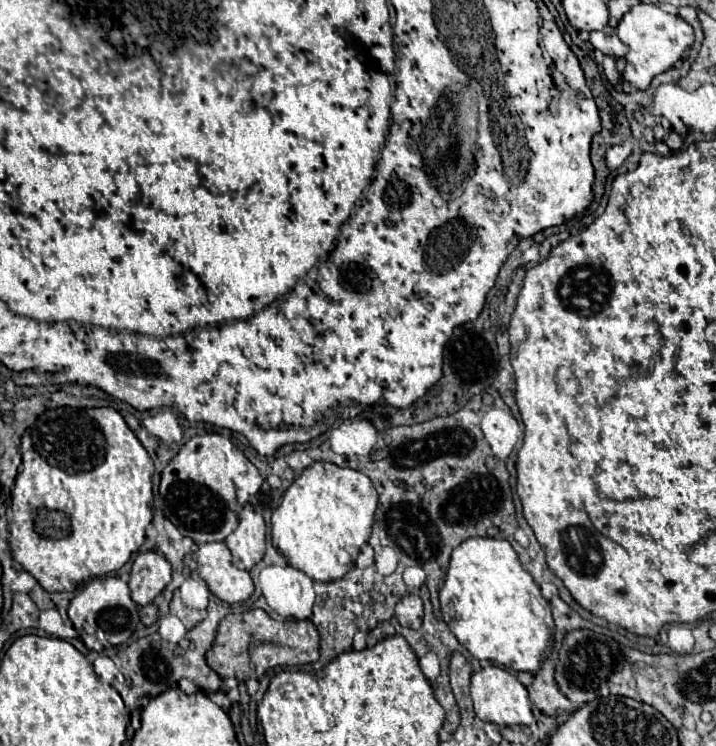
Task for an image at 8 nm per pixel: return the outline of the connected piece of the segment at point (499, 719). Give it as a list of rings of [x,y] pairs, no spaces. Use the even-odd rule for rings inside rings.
[[[491,665],[485,667],[477,673],[473,673],[470,680],[470,695],[473,699],[473,707],[475,713],[481,721],[489,721],[495,725],[503,725],[503,727],[513,727],[513,725],[531,725],[536,719],[531,713],[531,701],[527,689],[517,681],[517,675],[513,675],[511,671]]]

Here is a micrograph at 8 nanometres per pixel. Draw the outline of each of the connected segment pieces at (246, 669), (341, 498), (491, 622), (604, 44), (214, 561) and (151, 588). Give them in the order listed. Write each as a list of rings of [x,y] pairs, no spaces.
[[[263,609],[229,613],[227,617],[223,617],[211,653],[207,653],[207,663],[211,665],[211,669],[215,669],[221,677],[235,677],[239,681],[247,681],[251,677],[259,679],[267,669],[273,667],[285,665],[297,667],[313,663],[317,659],[319,659],[319,633],[309,619],[275,621]]]
[[[317,461],[307,469],[303,469],[299,477],[295,477],[295,481],[285,491],[281,505],[273,511],[271,543],[279,553],[285,555],[291,567],[307,573],[313,581],[325,583],[341,579],[355,565],[361,545],[369,541],[375,507],[377,507],[377,491],[367,475],[349,467],[347,469],[337,467],[335,463]]]
[[[491,537],[463,541],[451,555],[439,601],[449,629],[475,659],[487,659],[511,671],[527,671],[531,675],[541,669],[545,661],[543,651],[555,633],[551,605],[519,563],[509,541]]]
[[[605,27],[601,31],[593,31],[591,37],[589,37],[589,43],[593,45],[593,49],[601,51],[603,55],[609,55],[609,57],[625,57],[627,55],[627,45],[623,45],[617,37],[617,31],[613,27]]]
[[[213,541],[213,543],[205,543],[199,547],[199,551],[195,553],[195,561],[197,561],[197,573],[203,577],[203,581],[209,585],[211,593],[215,597],[219,597],[225,603],[239,603],[245,601],[253,595],[253,581],[251,581],[250,570],[237,569],[231,561],[231,551],[225,547],[225,543],[221,541]]]
[[[159,551],[139,553],[131,567],[129,589],[137,605],[149,605],[171,581],[171,565]]]

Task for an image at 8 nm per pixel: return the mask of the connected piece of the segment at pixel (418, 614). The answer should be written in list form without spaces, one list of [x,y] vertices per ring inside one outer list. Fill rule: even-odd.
[[[405,595],[397,607],[395,607],[395,617],[401,625],[407,625],[409,629],[419,629],[423,621],[423,601],[419,595]]]

